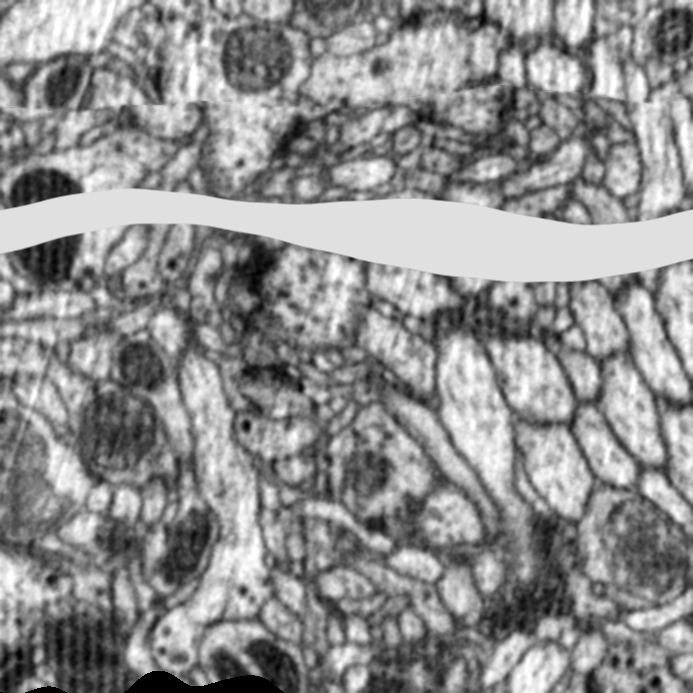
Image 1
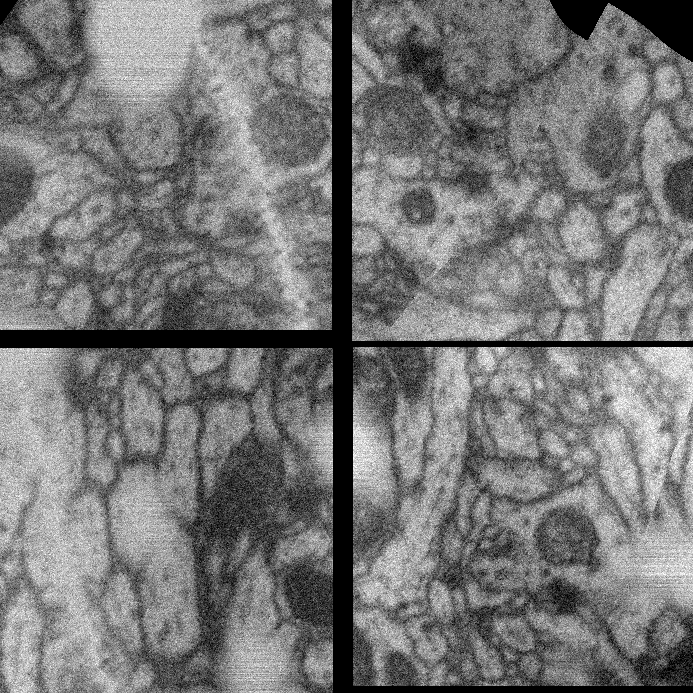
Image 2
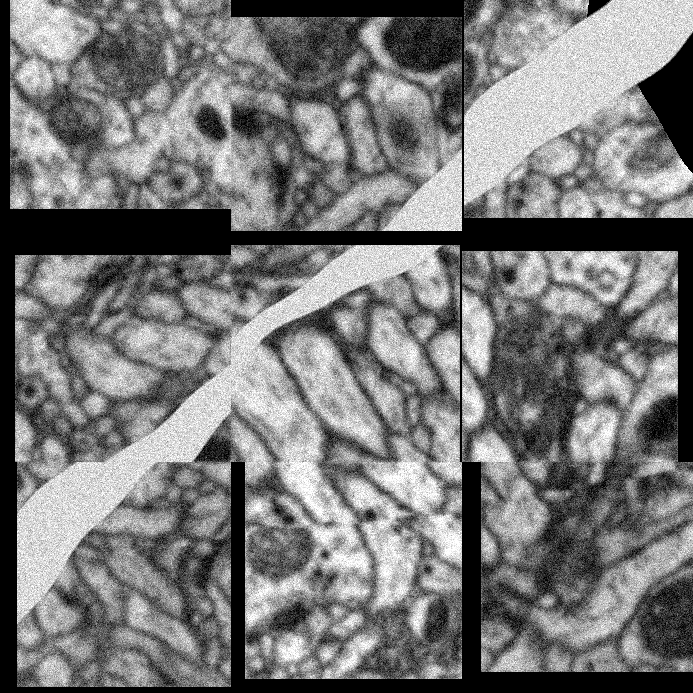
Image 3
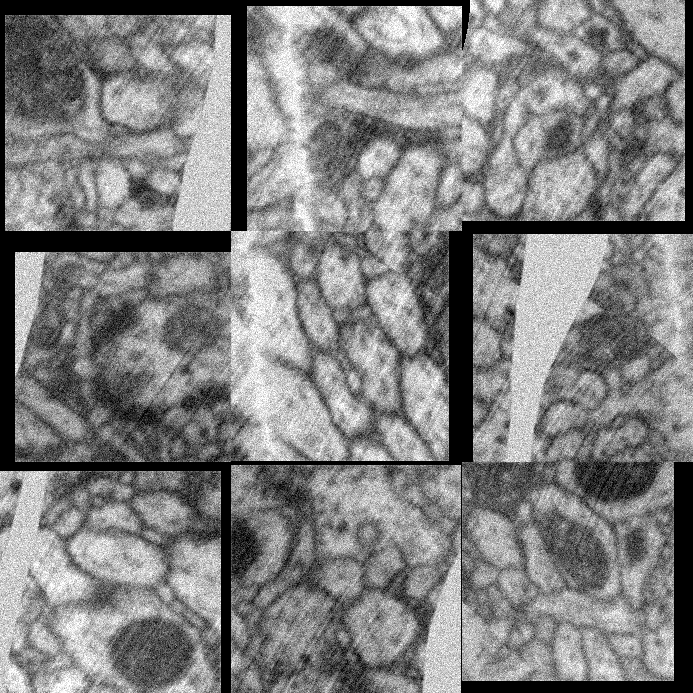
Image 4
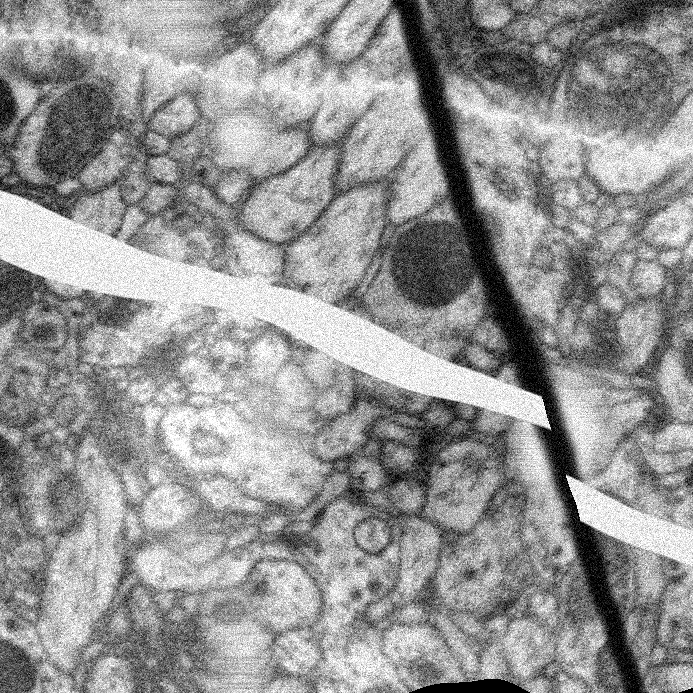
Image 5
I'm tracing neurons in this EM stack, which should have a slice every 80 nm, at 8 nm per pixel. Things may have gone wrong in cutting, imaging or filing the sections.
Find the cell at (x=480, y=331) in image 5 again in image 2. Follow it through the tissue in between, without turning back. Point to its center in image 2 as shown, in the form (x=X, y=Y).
(x=513, y=426)

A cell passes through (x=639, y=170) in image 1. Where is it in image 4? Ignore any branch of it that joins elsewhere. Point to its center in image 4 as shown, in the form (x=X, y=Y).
(x=571, y=664)

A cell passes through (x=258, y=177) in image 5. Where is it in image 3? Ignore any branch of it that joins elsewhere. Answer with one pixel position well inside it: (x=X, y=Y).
(x=391, y=404)

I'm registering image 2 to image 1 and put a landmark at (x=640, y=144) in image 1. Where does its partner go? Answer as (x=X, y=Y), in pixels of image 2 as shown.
(x=601, y=329)

